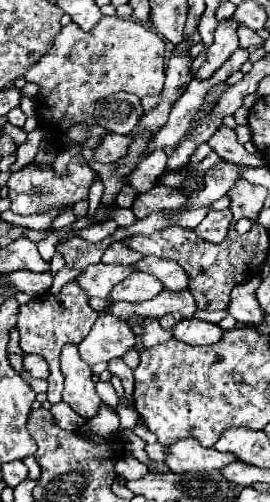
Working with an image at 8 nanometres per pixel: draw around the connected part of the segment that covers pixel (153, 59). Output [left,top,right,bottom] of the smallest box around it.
[24,17,164,131]

